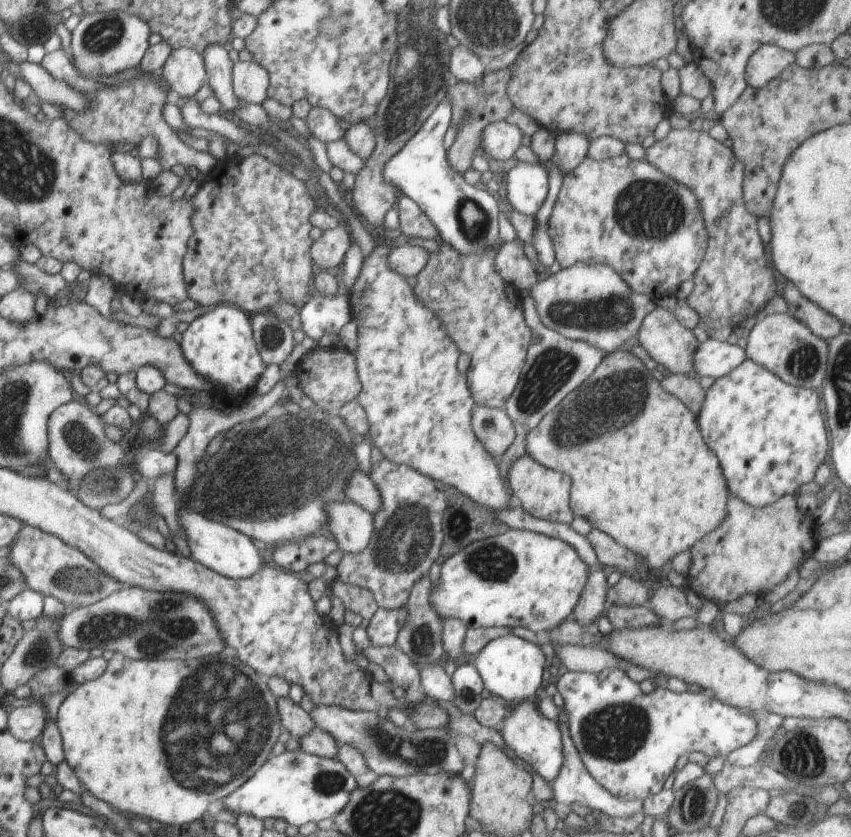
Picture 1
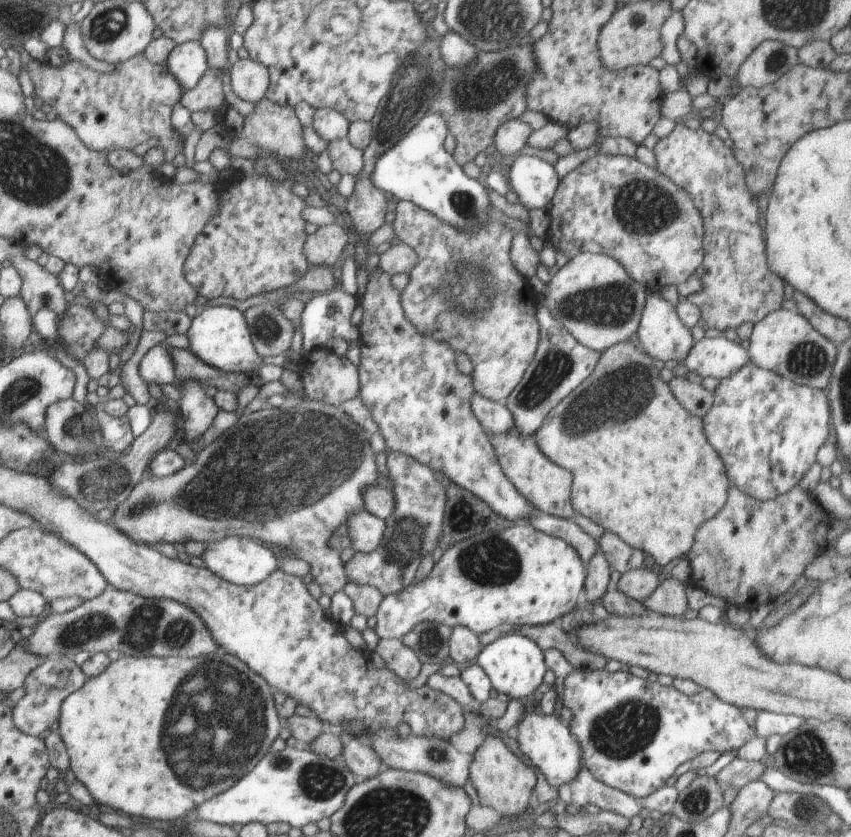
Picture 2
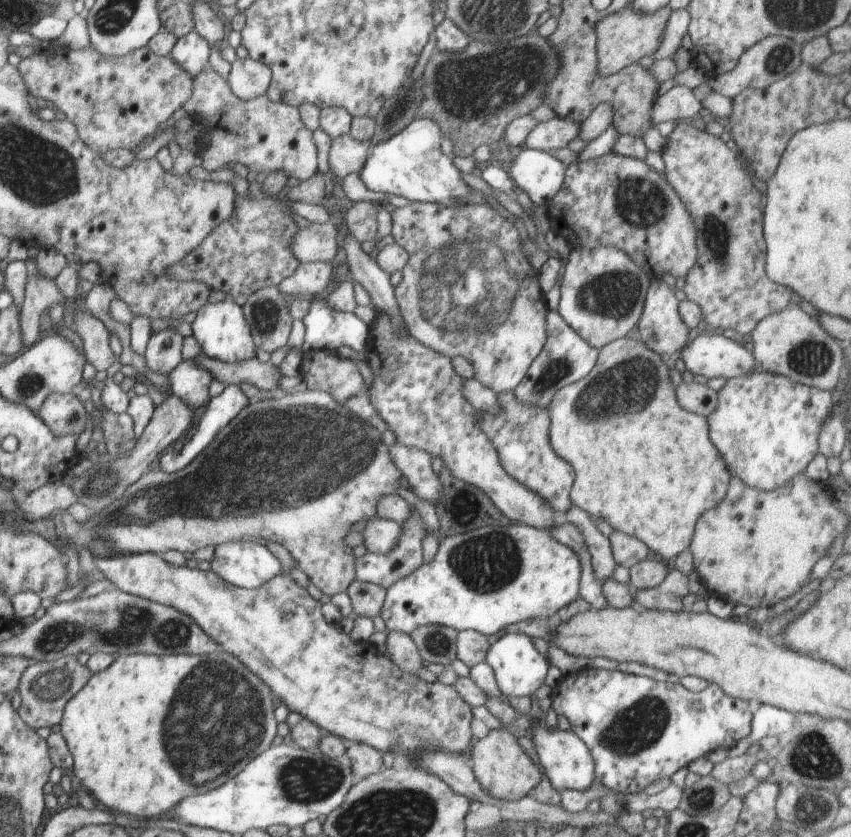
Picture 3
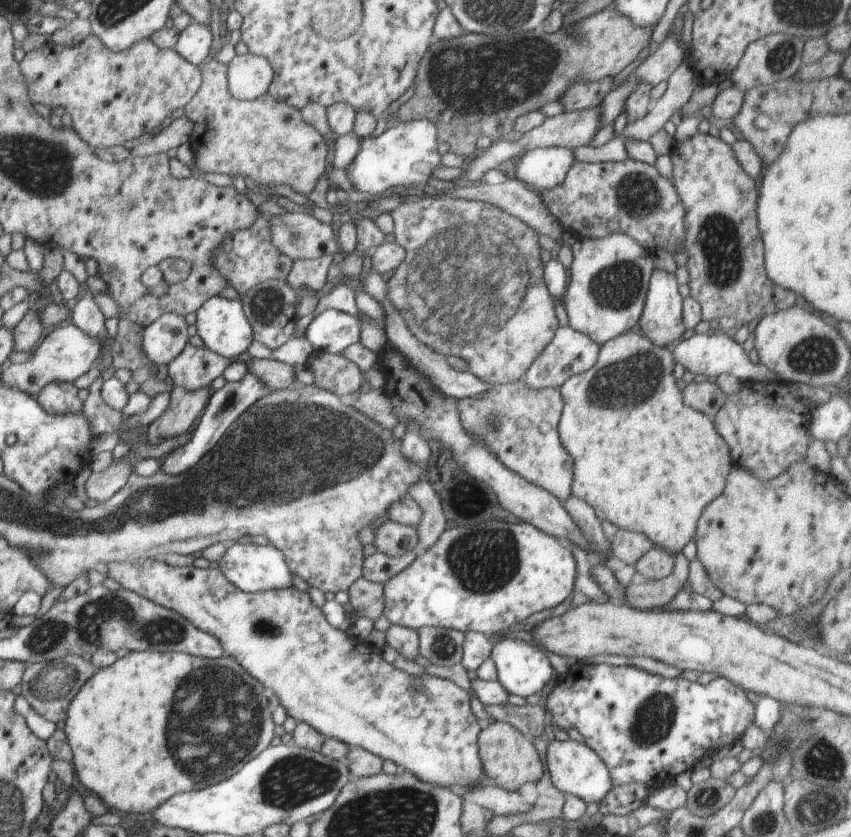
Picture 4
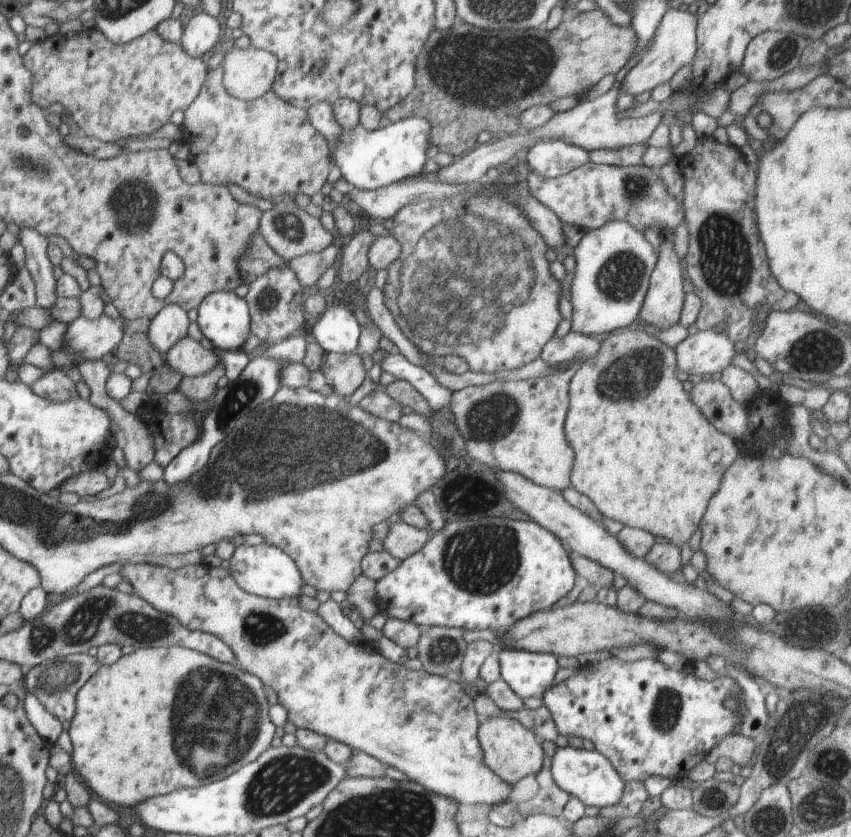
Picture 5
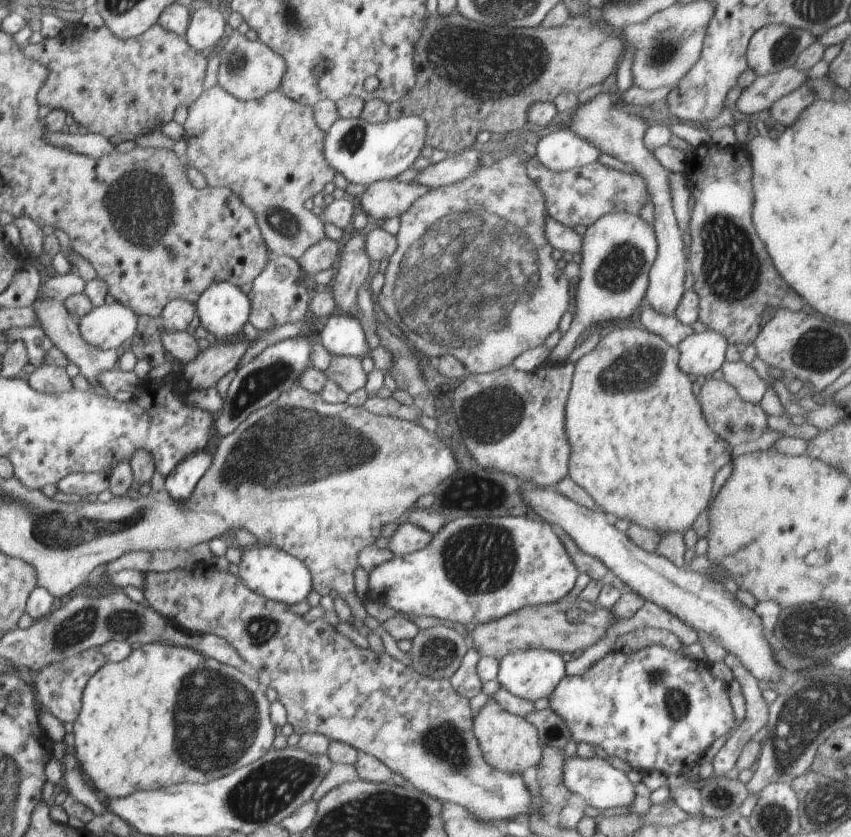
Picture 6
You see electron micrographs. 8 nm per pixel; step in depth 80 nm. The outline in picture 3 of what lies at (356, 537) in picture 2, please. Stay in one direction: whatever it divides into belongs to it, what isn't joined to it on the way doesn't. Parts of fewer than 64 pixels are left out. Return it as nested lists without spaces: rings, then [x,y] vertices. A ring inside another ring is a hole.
[[[378,516],[360,524],[360,528],[364,537],[363,545],[368,553],[387,553],[393,549],[395,542],[400,537],[407,535],[407,531],[401,528],[401,524],[388,519],[381,519]]]

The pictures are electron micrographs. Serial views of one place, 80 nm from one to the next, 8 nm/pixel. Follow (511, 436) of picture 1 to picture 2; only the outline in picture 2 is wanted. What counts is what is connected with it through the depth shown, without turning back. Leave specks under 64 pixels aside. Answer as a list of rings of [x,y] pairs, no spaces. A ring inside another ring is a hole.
[[[475,392],[471,398],[471,407],[476,420],[487,435],[512,433],[515,429],[512,413],[504,402],[492,402]]]

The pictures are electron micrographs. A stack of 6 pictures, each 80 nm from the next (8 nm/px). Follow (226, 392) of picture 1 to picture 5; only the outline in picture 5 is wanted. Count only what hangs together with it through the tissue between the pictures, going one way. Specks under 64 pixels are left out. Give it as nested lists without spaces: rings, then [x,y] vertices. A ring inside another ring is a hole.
[[[214,291],[198,305],[202,334],[219,350],[236,351],[251,332],[249,306],[234,291]]]

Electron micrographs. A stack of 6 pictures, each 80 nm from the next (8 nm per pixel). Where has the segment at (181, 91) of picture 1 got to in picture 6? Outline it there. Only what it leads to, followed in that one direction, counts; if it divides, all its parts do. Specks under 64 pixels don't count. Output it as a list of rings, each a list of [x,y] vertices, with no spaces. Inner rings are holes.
[[[210,4],[196,10],[195,15],[190,19],[184,38],[193,49],[207,53],[222,36],[228,33],[224,16],[219,12],[216,4]]]

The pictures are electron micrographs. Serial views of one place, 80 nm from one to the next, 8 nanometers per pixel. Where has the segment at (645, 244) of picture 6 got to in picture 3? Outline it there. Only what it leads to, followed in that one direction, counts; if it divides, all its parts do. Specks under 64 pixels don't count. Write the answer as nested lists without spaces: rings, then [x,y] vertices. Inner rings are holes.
[[[574,247],[571,248],[568,263],[563,266],[559,280],[561,295],[557,311],[576,334],[579,334],[590,346],[601,349],[612,341],[625,337],[636,324],[639,324],[650,282],[643,267],[635,263],[621,249]]]

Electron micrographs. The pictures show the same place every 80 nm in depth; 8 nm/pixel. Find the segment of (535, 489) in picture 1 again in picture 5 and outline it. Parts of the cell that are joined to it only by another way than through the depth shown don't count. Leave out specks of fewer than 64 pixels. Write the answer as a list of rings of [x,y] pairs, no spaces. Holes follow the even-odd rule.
[[[575,368],[541,377],[535,380],[496,382],[488,385],[470,385],[454,392],[450,402],[455,414],[455,424],[464,442],[467,452],[473,459],[486,464],[493,470],[502,469],[521,474],[529,481],[546,488],[564,492],[571,486],[571,470],[574,452],[566,440],[564,425],[569,407],[569,382],[576,372]]]

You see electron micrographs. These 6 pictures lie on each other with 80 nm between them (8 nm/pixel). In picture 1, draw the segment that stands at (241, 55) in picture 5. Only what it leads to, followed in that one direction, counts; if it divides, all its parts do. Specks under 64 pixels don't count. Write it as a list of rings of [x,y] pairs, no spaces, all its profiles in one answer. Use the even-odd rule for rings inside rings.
[[[254,60],[233,64],[232,80],[235,95],[243,102],[262,105],[268,98],[268,71]]]

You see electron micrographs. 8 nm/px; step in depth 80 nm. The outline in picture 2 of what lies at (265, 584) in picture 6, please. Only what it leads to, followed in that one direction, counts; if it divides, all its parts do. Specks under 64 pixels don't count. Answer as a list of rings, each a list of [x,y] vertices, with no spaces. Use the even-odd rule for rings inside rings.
[[[226,535],[215,541],[210,541],[205,546],[205,551],[200,556],[205,567],[221,579],[237,585],[255,585],[279,568],[280,562],[277,560],[275,553],[265,544],[256,542],[255,539]]]

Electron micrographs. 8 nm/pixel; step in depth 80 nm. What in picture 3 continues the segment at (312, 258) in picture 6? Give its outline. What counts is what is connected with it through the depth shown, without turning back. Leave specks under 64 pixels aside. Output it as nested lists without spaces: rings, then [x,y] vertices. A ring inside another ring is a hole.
[[[324,261],[300,263],[296,272],[278,284],[277,289],[288,297],[308,295],[312,298],[326,290],[333,271],[332,265]]]

